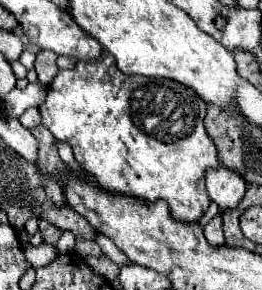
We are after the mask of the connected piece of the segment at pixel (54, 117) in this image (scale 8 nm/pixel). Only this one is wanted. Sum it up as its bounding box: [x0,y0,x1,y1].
[38,52,220,222]

